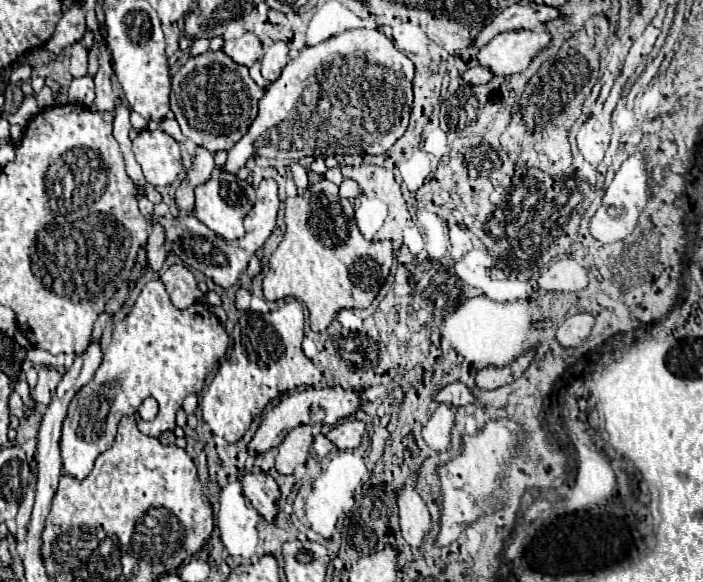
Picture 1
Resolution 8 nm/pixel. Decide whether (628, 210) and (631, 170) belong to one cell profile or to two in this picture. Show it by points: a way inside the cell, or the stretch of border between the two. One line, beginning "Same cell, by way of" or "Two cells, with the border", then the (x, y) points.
Same cell, by way of (631, 198)

